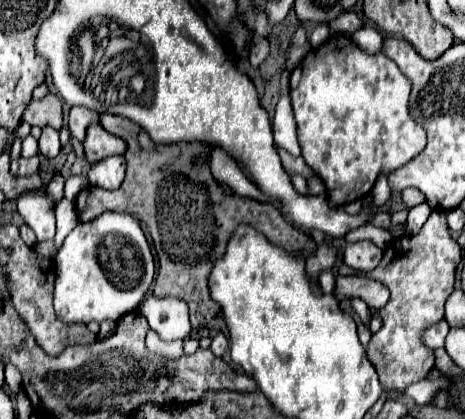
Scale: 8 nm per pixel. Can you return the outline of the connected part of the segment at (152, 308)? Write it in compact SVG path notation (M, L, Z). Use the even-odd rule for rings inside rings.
M147 296L141 304L141 312L147 316L151 330L165 342L183 340L191 332L187 304L179 298Z

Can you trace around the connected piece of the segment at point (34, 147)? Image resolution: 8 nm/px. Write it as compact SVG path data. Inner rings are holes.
M27 136L23 138L23 144L21 144L21 158L33 158L39 154L39 144L37 140L33 140L33 136Z

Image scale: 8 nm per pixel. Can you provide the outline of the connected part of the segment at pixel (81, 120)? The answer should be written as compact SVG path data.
M83 106L71 108L67 124L69 124L71 134L73 134L79 142L83 142L83 140L85 140L87 126L89 126L89 124L99 124L99 112L89 110L89 108L83 108Z

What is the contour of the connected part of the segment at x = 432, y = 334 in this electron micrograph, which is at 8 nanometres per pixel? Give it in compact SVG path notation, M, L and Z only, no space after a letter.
M441 320L439 324L433 324L429 328L429 332L423 336L425 344L429 344L429 348L443 348L445 346L445 338L449 334L449 324L445 320Z

